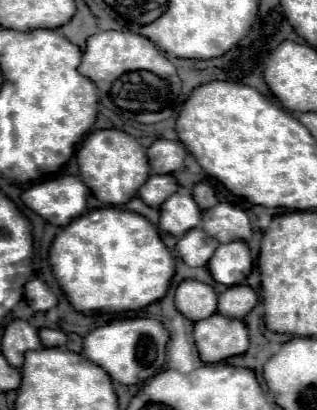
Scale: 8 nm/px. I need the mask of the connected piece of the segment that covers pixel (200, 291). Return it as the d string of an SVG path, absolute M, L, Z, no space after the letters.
M183 281L175 291L175 307L191 321L207 319L217 311L217 293L201 281Z

